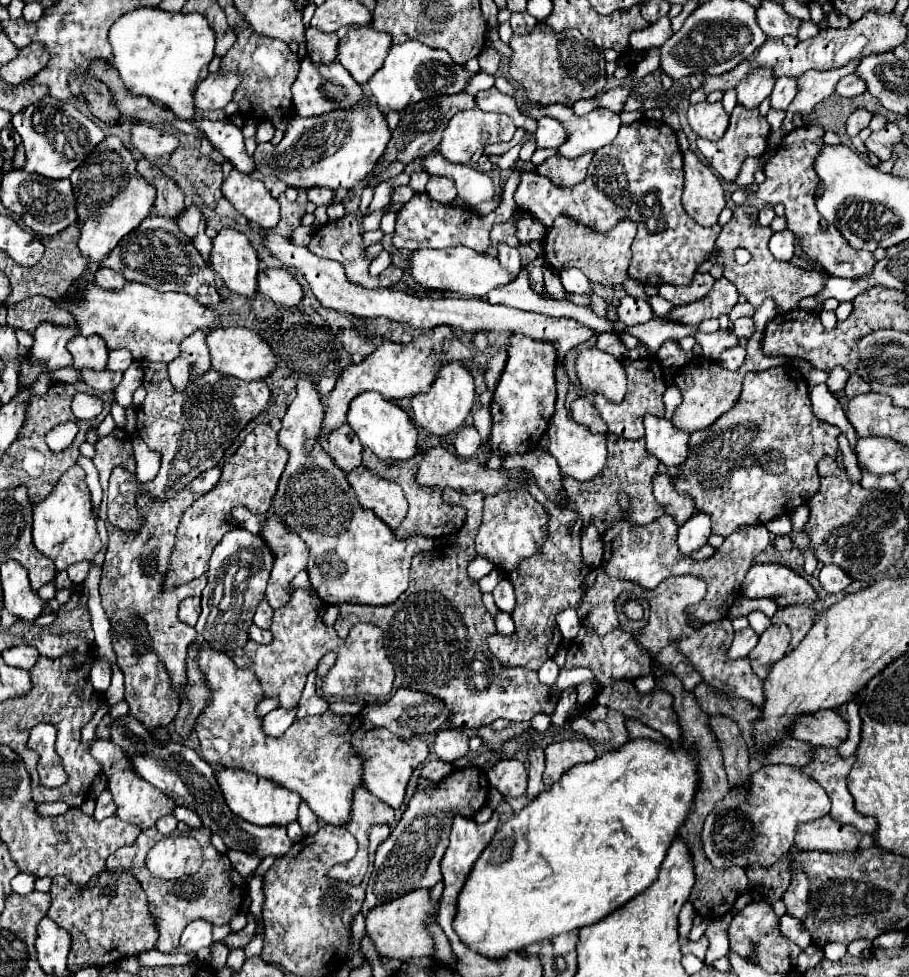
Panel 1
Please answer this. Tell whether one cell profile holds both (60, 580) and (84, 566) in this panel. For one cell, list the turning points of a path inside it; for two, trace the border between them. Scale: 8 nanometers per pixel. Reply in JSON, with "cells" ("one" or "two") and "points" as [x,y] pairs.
{"cells":"two","points":[[66,571],[71,581],[73,581],[76,584],[83,584]]}

